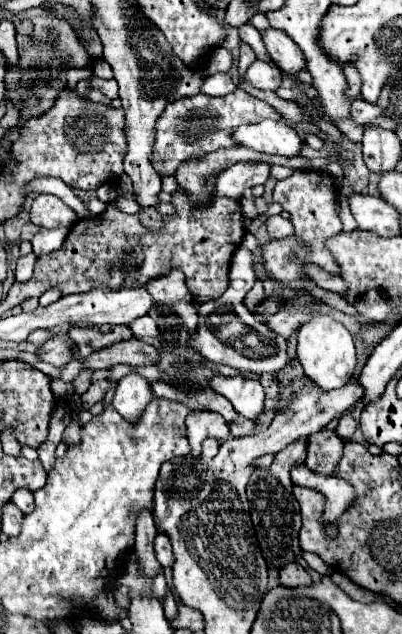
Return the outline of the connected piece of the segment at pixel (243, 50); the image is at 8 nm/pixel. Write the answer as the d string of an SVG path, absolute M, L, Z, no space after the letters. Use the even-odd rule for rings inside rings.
M240 41L239 49L240 55L238 61L238 71L240 79L242 79L248 67L254 62L254 60L256 60L256 55L252 48L250 48L250 46L248 46L245 42Z

